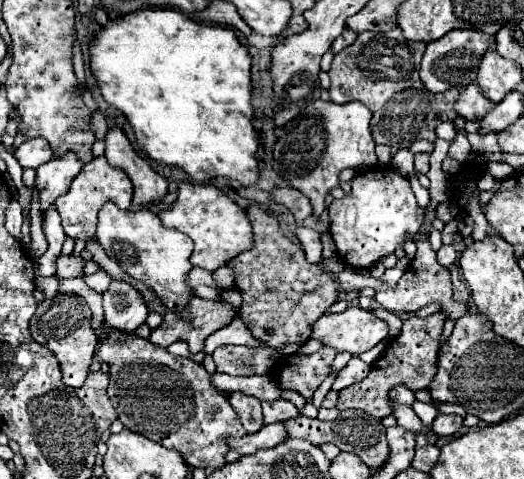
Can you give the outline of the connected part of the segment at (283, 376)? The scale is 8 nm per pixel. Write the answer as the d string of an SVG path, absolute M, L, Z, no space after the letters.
M321 348L311 356L295 356L295 372L279 372L279 388L297 390L303 398L309 400L319 384L327 378L335 354L337 352L333 352L333 348Z

